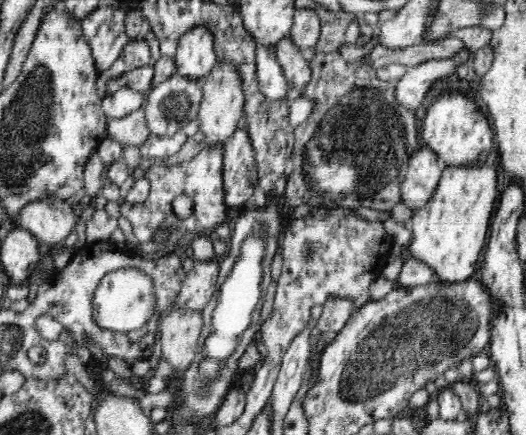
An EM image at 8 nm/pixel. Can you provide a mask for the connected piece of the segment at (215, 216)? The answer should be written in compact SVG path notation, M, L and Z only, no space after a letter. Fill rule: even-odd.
M223 144L207 146L199 151L190 160L172 166L150 166L145 170L144 176L150 182L150 191L142 203L123 203L120 205L121 214L132 225L136 240L139 242L152 242L154 232L158 228L165 228L168 232L184 228L190 236L203 236L214 230L226 220L226 203L224 203L223 170ZM180 194L192 196L194 201L193 213L186 219L177 219L172 213L172 200Z

